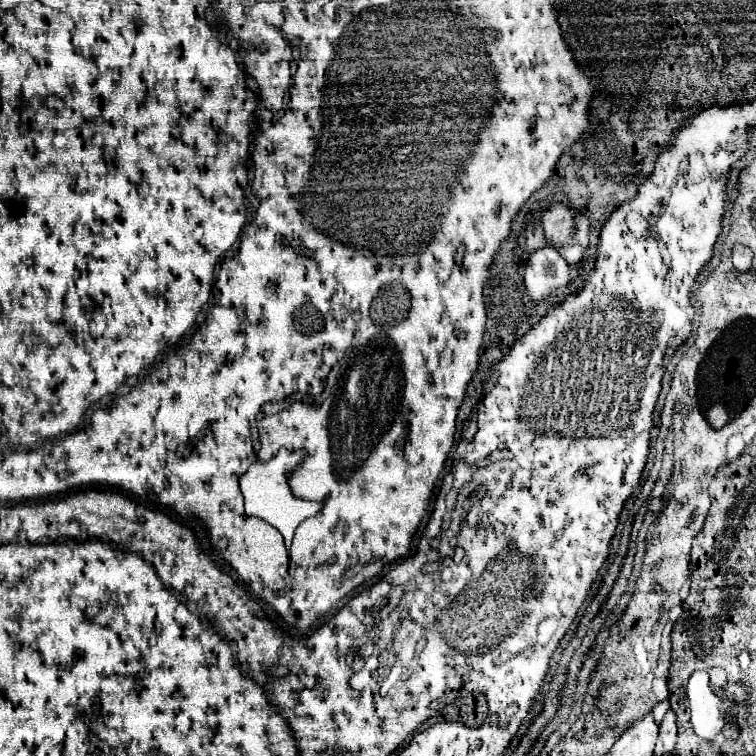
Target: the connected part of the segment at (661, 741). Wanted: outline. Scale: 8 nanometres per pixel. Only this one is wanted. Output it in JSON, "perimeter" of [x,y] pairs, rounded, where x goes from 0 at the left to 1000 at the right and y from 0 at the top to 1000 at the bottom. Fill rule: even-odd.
{"perimeter":[[[884,938],[876,956],[873,956],[868,999],[892,996],[892,985],[894,985],[894,943],[889,938]]]}

